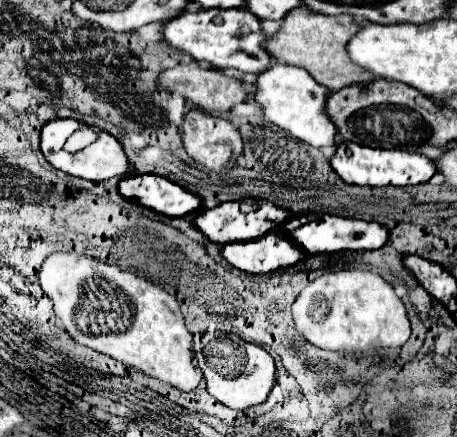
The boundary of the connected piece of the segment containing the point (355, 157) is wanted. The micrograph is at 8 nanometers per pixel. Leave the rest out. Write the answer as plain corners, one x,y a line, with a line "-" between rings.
342,142
338,146
336,156
332,158
332,168
336,174
348,182
358,186
410,186
410,184
424,184
428,182
438,170
436,162
424,154
408,152
408,150
380,150
370,146
360,146
354,142

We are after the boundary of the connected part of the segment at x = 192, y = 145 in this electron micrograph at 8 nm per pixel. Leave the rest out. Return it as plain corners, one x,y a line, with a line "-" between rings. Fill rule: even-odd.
190,110
184,116
182,142
184,142
188,156
212,172
228,172
234,166
234,162
242,150
242,136
230,120
204,114
200,110

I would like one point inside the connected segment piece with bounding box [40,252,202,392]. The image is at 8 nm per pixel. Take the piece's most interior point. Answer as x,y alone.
134,321

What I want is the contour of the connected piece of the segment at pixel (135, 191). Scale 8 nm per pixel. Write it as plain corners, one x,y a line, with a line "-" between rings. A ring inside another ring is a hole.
138,174
120,180
120,194
126,200
152,208
164,216
186,216
202,210
204,200
180,184
154,174

